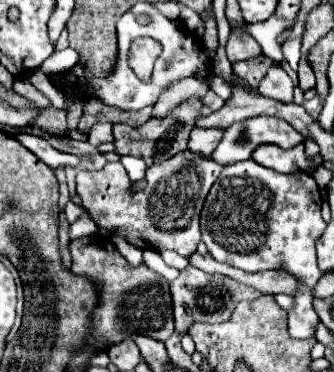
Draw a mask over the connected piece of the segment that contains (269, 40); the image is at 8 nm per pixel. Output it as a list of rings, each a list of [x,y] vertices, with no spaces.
[[[271,16],[269,20],[261,22],[261,24],[249,24],[246,26],[246,31],[249,36],[253,36],[259,46],[263,48],[263,54],[269,56],[271,60],[275,60],[277,63],[281,63],[284,60],[282,46],[277,44],[277,38],[283,30],[291,28],[291,24],[295,24],[297,16],[287,20],[287,18],[279,18],[279,16]]]

